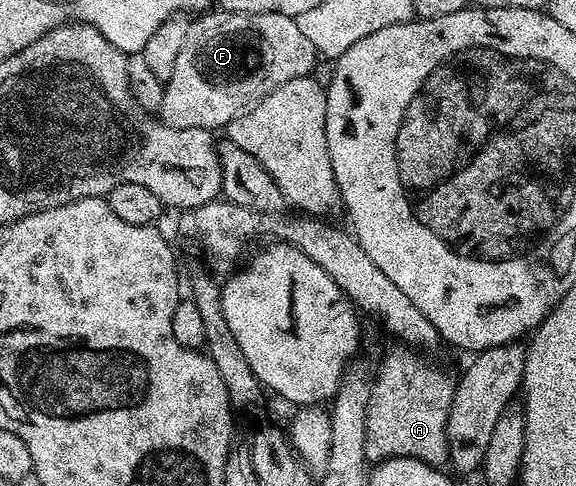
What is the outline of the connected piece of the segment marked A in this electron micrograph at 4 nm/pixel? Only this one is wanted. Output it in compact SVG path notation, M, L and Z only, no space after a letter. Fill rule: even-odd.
M396 347L400 349L392 349L380 361L380 370L374 373L372 390L370 391L370 403L366 407L366 455L369 462L379 463L386 461L390 457L413 457L419 461L425 461L427 465L444 467L449 464L448 460L448 416L450 415L450 407L452 400L456 394L457 378L451 377L448 373L443 373L440 369L435 369L434 366L428 365L427 356L421 355L415 348L412 347Z

